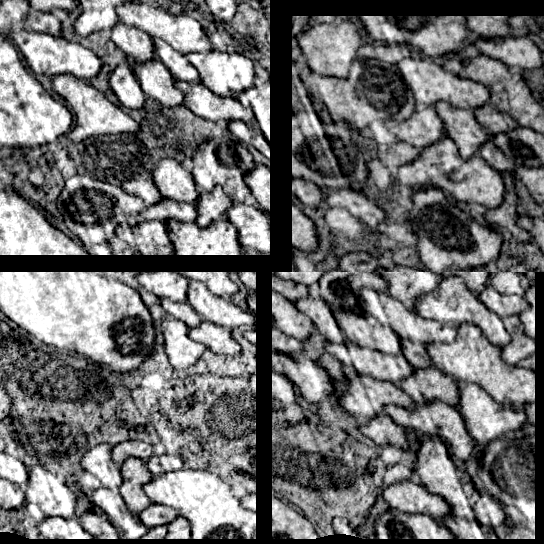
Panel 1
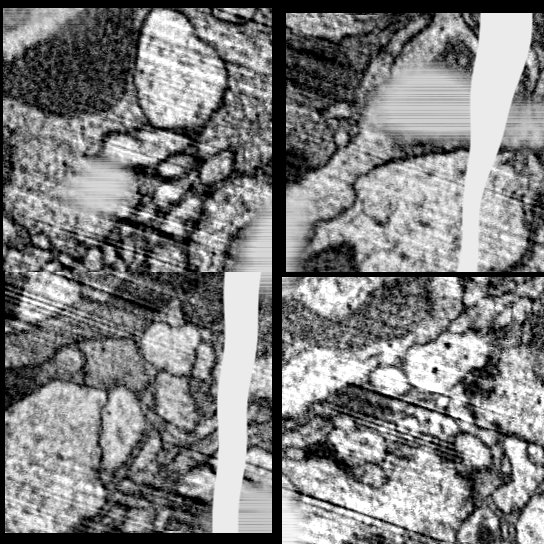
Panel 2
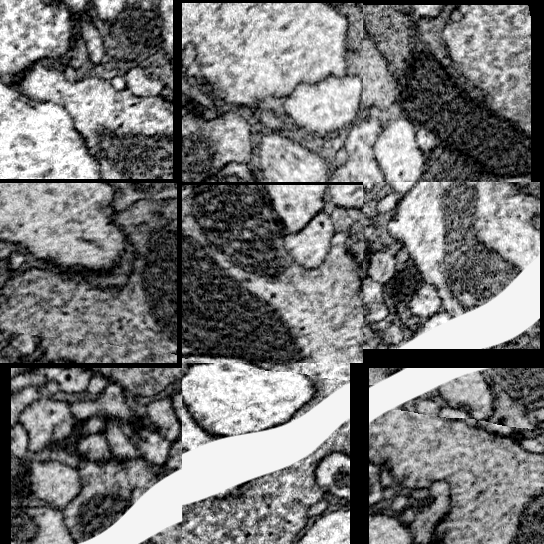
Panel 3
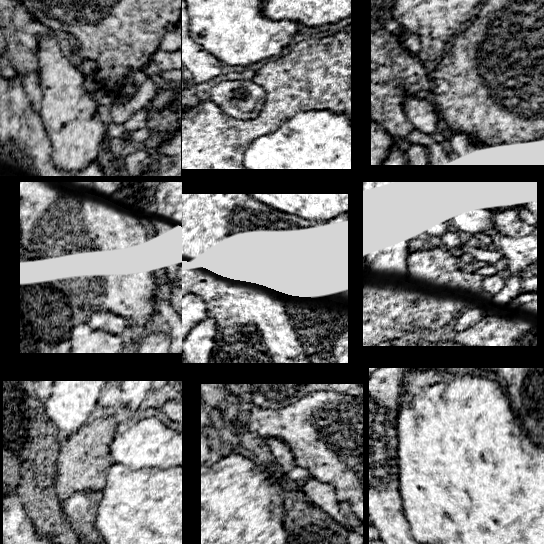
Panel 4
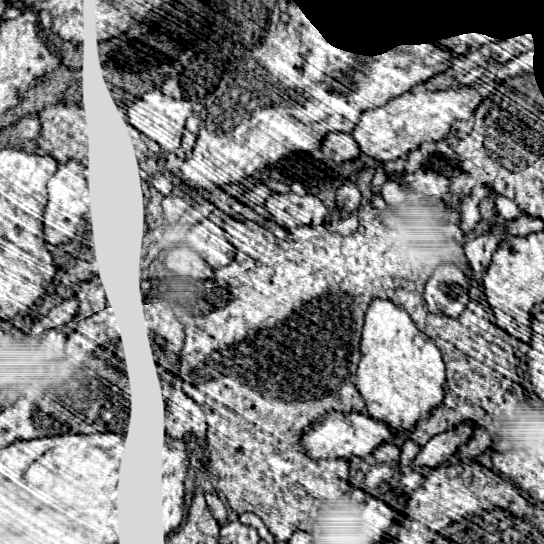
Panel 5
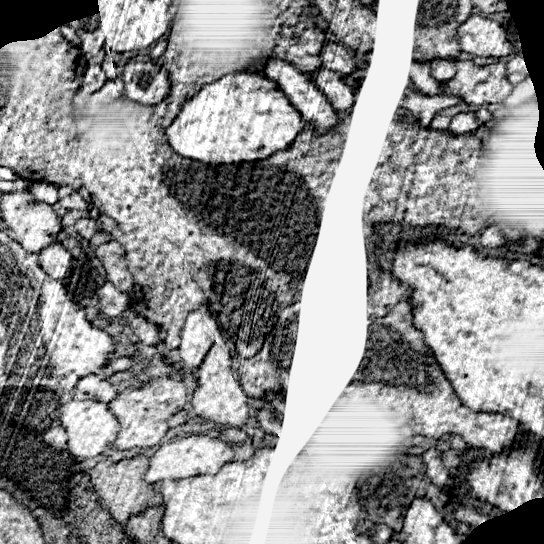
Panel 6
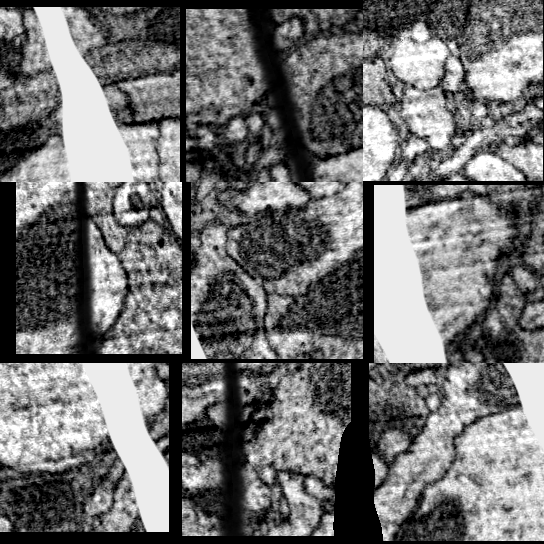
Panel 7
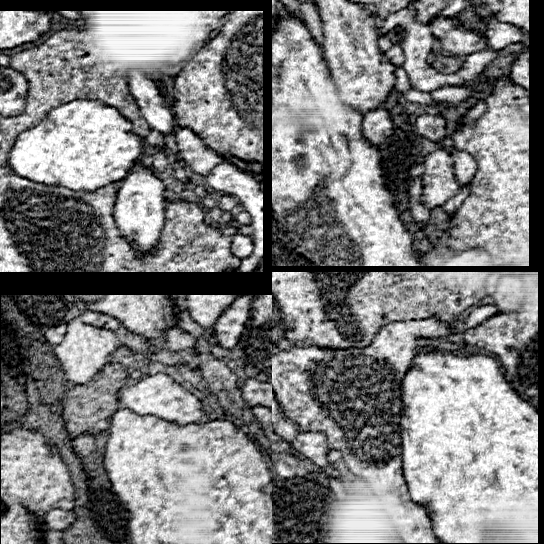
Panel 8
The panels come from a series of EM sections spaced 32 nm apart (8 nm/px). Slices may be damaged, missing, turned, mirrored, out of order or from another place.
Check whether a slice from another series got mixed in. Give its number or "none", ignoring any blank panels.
1

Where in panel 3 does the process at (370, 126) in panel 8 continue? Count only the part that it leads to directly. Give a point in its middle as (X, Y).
(425, 303)

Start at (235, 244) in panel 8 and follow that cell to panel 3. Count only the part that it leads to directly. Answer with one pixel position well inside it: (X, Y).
(25, 344)

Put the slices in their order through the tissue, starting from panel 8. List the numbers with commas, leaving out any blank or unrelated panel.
8, 5, 4, 2, 7, 6, 3

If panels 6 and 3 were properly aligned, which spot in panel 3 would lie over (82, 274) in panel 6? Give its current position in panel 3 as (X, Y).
(402, 292)

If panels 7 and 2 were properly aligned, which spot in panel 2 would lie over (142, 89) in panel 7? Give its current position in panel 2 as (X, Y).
(98, 353)

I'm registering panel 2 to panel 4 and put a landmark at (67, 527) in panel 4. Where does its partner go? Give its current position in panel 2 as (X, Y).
(52, 353)

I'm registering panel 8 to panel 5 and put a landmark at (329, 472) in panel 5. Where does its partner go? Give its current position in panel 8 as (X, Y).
(175, 217)

